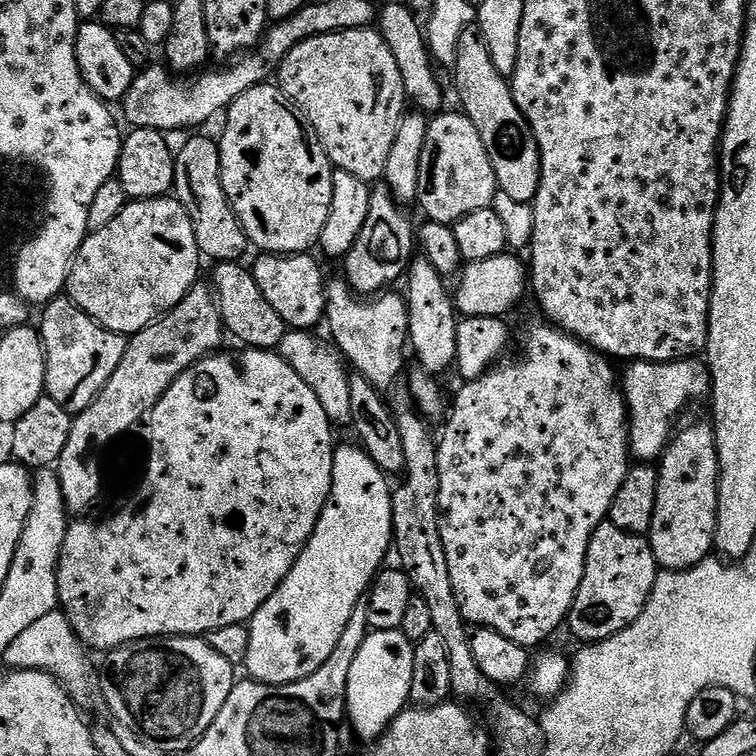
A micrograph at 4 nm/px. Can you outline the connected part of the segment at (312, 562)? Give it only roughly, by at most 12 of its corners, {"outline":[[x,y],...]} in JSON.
{"outline":[[337,447],[326,506],[243,667],[310,678],[385,567],[389,477]]}

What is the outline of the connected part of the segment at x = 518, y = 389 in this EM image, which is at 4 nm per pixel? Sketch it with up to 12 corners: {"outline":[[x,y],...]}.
{"outline":[[547,322],[436,450],[464,619],[567,621],[630,467],[613,361]]}

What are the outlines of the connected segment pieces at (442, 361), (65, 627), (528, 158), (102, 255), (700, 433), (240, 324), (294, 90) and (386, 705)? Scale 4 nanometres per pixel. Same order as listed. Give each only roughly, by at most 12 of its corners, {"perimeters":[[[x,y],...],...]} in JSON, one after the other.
{"perimeters":[[[423,258],[406,273],[408,343],[421,369],[457,363],[458,313]],[[62,610],[38,618],[2,653],[9,669],[50,674],[81,710],[102,700]],[[457,56],[459,107],[482,134],[497,189],[532,204],[540,151],[509,77]],[[133,200],[89,232],[66,292],[131,338],[198,283],[192,219]],[[688,424],[658,461],[650,533],[669,572],[713,555],[716,429]],[[240,262],[212,272],[227,335],[276,350],[290,331]],[[375,27],[310,38],[278,87],[329,160],[384,180],[406,111]],[[369,631],[350,666],[346,716],[375,742],[409,707],[415,643]]]}

